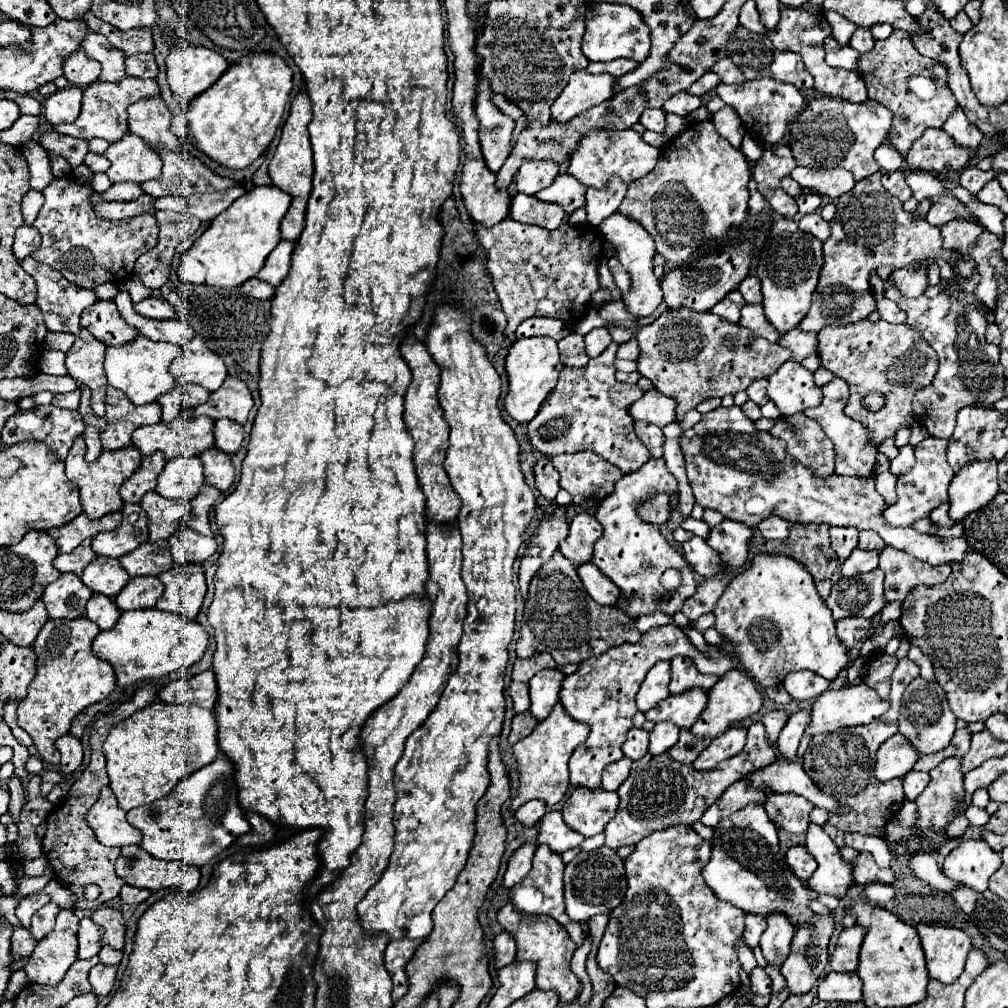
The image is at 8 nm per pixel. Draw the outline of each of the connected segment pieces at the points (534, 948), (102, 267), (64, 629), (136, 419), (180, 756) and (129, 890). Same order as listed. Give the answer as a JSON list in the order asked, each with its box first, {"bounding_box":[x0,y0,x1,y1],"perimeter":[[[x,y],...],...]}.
[{"bounding_box":[499,904,579,1004],"perimeter":[[[507,904],[499,910],[499,922],[501,926],[513,934],[517,942],[517,960],[531,960],[537,964],[537,988],[541,990],[555,990],[561,998],[561,1004],[571,1002],[579,994],[579,978],[571,972],[569,962],[577,948],[577,944],[569,938],[567,930],[553,920],[551,916],[535,916],[535,914],[523,914],[513,904]]]},{"bounding_box":[31,174,159,288],"perimeter":[[[73,174],[53,178],[51,184],[41,190],[45,204],[33,224],[41,232],[41,244],[31,256],[59,270],[69,282],[79,284],[81,288],[97,288],[105,282],[123,282],[133,274],[137,258],[151,250],[159,238],[159,226],[153,212],[117,222],[95,216],[91,204],[93,192],[95,190],[91,186],[79,184]]]},{"bounding_box":[17,616,115,764],"perimeter":[[[81,616],[75,620],[47,620],[47,624],[41,628],[41,632],[37,634],[37,640],[33,644],[33,650],[37,654],[37,674],[33,678],[33,682],[27,688],[27,696],[19,702],[17,706],[17,724],[33,738],[39,756],[49,762],[49,764],[59,764],[61,754],[55,748],[55,740],[59,736],[63,736],[65,732],[69,732],[71,720],[83,712],[87,706],[103,700],[105,696],[109,696],[115,688],[115,670],[109,662],[97,658],[91,650],[93,638],[99,634],[99,626],[93,624],[89,618]]]},{"bounding_box":[101,388,161,450],"perimeter":[[[107,388],[107,430],[101,434],[103,450],[119,450],[131,444],[135,428],[161,422],[161,406],[157,402],[135,406],[125,394]]]},{"bounding_box":[103,702,219,812],"perimeter":[[[155,702],[127,720],[119,722],[103,744],[109,772],[109,788],[127,812],[169,794],[169,790],[191,772],[207,766],[219,756],[215,714],[199,706],[175,706]]]},{"bounding_box":[119,884,151,904],"perimeter":[[[125,884],[119,892],[119,898],[123,904],[141,904],[143,900],[147,900],[151,896],[149,890],[143,890],[143,888],[135,888],[135,886],[129,886]]]}]

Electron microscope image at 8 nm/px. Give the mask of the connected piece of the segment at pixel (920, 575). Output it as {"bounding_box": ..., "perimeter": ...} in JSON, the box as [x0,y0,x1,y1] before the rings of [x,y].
{"bounding_box":[879,546,951,602],"perimeter":[[[889,546],[881,552],[879,568],[885,572],[885,598],[889,602],[903,602],[913,586],[935,586],[939,582],[945,582],[951,574],[951,566],[933,568],[931,564],[925,564],[907,552],[899,552]]]}

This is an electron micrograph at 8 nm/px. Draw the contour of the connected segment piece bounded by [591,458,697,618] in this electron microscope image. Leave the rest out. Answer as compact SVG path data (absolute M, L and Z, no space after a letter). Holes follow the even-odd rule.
M651 458L637 472L625 474L615 484L615 492L607 496L597 508L597 520L603 526L603 536L595 542L591 562L621 588L623 598L619 602L619 608L633 618L639 618L641 614L651 614L657 610L665 614L675 614L681 610L683 602L695 594L695 588L697 588L693 580L693 570L683 560L683 556L675 552L675 548L665 540L665 536L659 530L655 530L653 524L643 522L637 514L637 506L649 496L653 496L655 492L667 492L667 494L677 492L677 480L667 470L663 458ZM669 568L677 568L681 572L681 586L671 594L669 600L659 602L657 600L659 596L669 594L659 582L661 574Z

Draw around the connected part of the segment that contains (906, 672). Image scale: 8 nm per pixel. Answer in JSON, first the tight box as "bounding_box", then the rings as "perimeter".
{"bounding_box":[803,658,919,834],"perimeter":[[[909,658],[899,660],[895,672],[893,672],[893,684],[891,684],[891,708],[877,720],[873,720],[867,726],[853,726],[853,728],[841,728],[827,734],[817,734],[811,738],[811,744],[805,752],[803,768],[809,774],[809,778],[829,796],[839,800],[839,804],[849,806],[853,812],[849,814],[831,814],[829,822],[831,826],[837,826],[843,832],[861,832],[861,834],[877,834],[881,828],[901,810],[905,796],[903,796],[903,784],[901,780],[891,782],[877,782],[873,776],[875,768],[875,752],[877,748],[891,738],[897,732],[897,718],[901,708],[901,696],[903,690],[919,676],[917,664],[913,664]]]}

